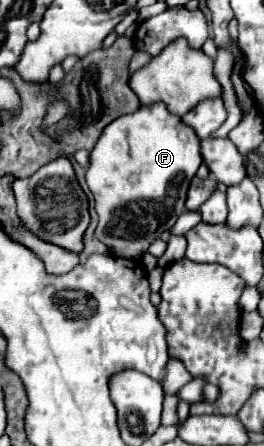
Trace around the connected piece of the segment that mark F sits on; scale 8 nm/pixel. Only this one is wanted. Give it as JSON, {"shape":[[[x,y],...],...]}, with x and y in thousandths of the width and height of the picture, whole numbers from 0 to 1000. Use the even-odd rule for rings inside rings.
{"shape":[[[545,235],[523,249],[424,271],[386,294],[371,325],[356,325],[356,334],[341,339],[341,370],[326,383],[326,410],[356,437],[356,469],[371,478],[371,509],[356,518],[356,531],[386,540],[432,572],[530,581],[538,567],[553,567],[561,549],[598,536],[598,513],[606,527],[652,513],[667,491],[697,473],[705,428],[758,365],[758,312],[742,307],[735,289],[659,262],[629,244],[629,235]]]}

